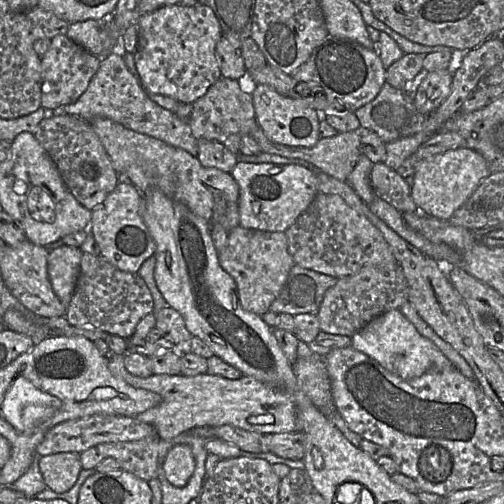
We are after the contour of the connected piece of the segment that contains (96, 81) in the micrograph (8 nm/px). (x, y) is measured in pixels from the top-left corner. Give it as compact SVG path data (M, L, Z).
M120 46L119 51L111 51L100 58L95 75L77 101L65 105L61 111L55 111L55 113L77 116L86 121L101 117L108 118L130 130L182 148L193 156L197 157L198 154L198 140L194 137L187 120L180 119L174 112L163 108L149 98L140 79L128 69Z

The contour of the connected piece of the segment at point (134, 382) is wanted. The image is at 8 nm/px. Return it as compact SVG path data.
M110 353L110 372L132 387L145 389L161 396L161 402L135 417L155 427L158 437L172 441L177 436L197 427L231 425L261 434L294 432L297 430L296 405L292 396L251 376L237 380L217 375L196 376L153 374L146 378L134 376L124 365L124 355Z

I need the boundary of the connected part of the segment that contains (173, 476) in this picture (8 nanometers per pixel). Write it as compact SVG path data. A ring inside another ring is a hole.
M175 445L168 451L163 462L163 473L176 487L184 487L195 471L195 458L187 445Z

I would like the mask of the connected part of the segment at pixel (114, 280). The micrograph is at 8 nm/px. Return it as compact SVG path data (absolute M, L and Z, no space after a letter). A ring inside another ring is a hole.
M82 254L76 287L66 307L65 316L71 326L96 328L128 340L133 335L139 321L153 312L153 307L152 294L144 280L137 273L121 271L101 255Z

